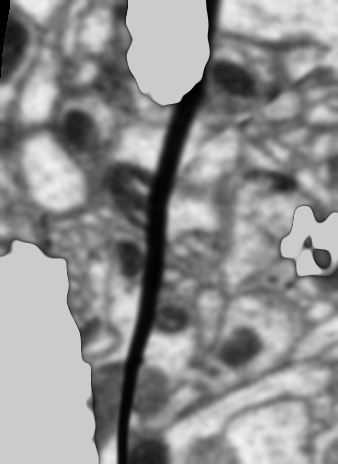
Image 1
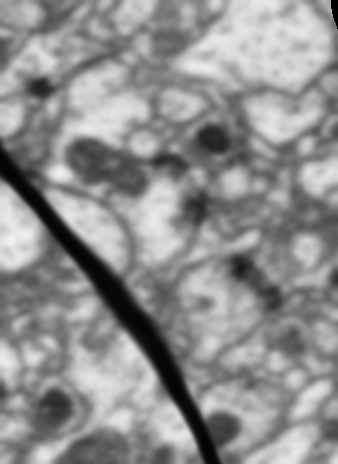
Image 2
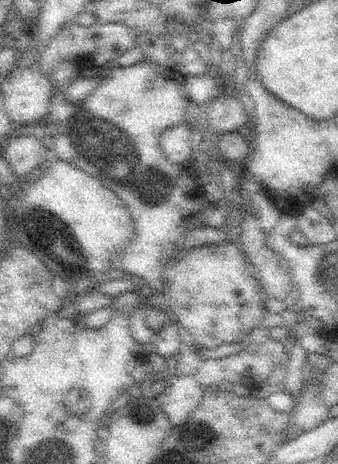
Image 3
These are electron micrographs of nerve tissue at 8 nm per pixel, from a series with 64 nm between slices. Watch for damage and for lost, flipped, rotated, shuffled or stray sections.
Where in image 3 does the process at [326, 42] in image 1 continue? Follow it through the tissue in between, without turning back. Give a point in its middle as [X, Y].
[321, 61]

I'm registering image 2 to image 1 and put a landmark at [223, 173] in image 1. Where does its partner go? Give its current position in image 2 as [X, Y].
[171, 267]

